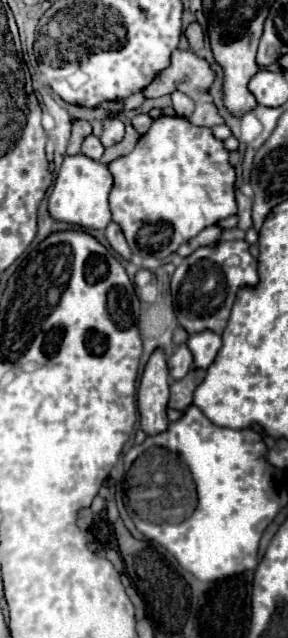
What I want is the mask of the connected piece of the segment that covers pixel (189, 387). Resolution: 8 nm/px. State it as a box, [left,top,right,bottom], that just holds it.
[170,369,204,411]

